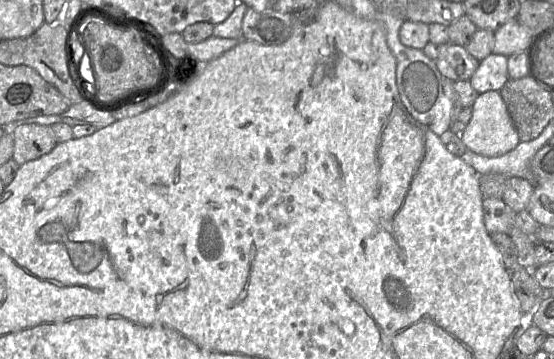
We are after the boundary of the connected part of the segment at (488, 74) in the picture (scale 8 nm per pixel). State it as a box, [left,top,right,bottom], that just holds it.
[469,53,508,94]

